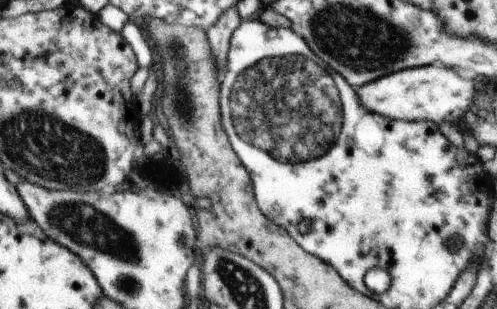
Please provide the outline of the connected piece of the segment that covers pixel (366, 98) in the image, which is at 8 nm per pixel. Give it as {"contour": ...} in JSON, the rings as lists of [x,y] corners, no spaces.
{"contour":[[[433,64],[415,67],[413,69],[403,69],[397,72],[392,72],[391,74],[386,74],[381,78],[376,78],[374,81],[366,82],[366,84],[361,86],[361,88],[357,88],[357,91],[359,95],[359,104],[366,111],[377,113],[378,115],[384,116],[385,118],[400,121],[431,121],[435,124],[442,124],[442,122],[450,122],[455,124],[455,120],[457,120],[457,118],[461,119],[461,116],[464,116],[463,112],[467,110],[467,106],[472,103],[471,98],[473,98],[473,90],[475,89],[477,89],[477,86],[476,88],[473,88],[473,81],[469,82],[469,80],[463,80],[463,78],[459,78],[457,74],[453,74],[453,70],[449,70],[449,68],[435,68],[435,64]]]}

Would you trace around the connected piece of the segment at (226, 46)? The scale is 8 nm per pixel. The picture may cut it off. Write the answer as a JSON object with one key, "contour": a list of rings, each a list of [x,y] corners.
{"contour":[[[235,5],[220,14],[219,20],[207,30],[222,78],[226,72],[233,33],[239,28],[242,21],[238,5]]]}

